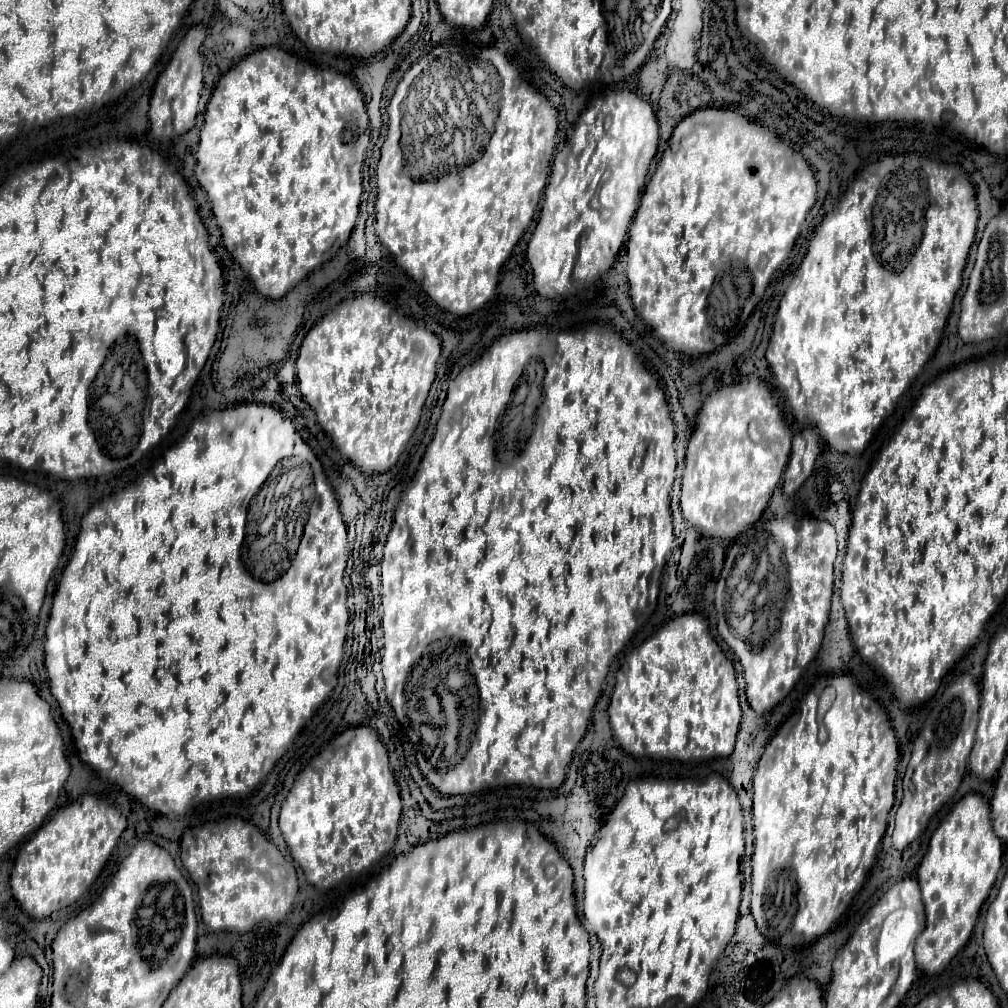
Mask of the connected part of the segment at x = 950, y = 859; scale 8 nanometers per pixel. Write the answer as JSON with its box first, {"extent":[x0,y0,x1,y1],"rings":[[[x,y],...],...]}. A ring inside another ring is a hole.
{"extent":[915,794,1001,976],"rings":[[[967,794],[933,832],[929,850],[917,870],[917,882],[927,914],[927,926],[915,942],[915,962],[921,972],[929,976],[939,974],[967,944],[979,910],[995,886],[999,868],[1001,840],[991,830],[989,806],[983,796]]]}

